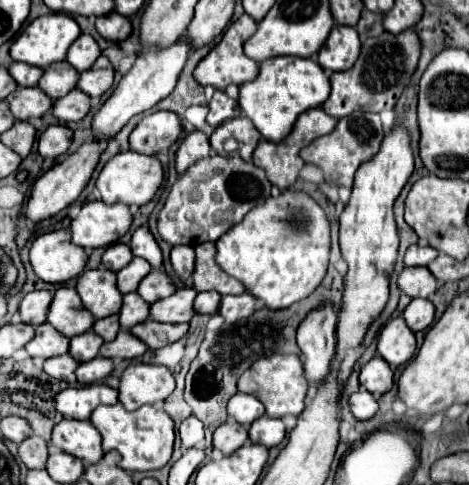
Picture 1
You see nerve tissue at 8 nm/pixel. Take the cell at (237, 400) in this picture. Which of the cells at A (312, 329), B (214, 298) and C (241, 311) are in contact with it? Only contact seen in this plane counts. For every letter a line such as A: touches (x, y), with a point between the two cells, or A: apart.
A: apart
B: apart
C: apart

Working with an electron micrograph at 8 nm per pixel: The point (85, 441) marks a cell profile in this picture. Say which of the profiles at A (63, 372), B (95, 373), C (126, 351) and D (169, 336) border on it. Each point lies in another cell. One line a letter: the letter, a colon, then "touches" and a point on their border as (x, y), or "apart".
A: apart
B: apart
C: apart
D: apart

